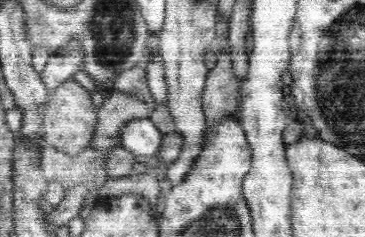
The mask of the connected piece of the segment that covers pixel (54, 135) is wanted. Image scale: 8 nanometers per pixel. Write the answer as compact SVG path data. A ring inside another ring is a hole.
M70 77L58 88L51 92L50 100L45 111L42 134L46 138L46 145L54 146L67 155L79 155L91 143L98 107L92 103L92 93L82 87L74 77Z

